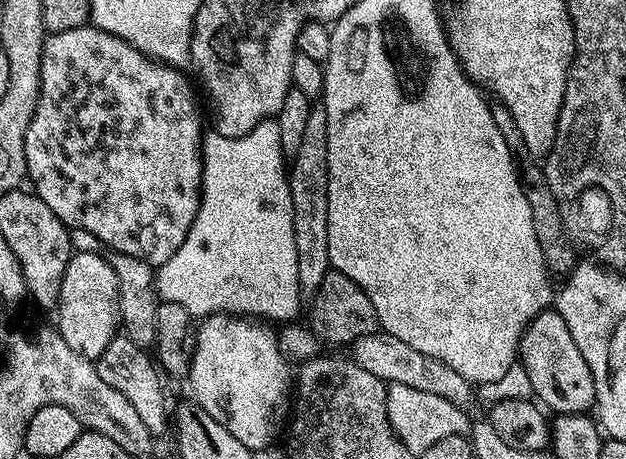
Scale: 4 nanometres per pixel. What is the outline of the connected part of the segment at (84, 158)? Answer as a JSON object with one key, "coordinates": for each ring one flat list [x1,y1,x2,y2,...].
{"coordinates":[[86,24,71,28,67,32,49,34,43,44,41,57,41,95,35,108,35,116,27,128,25,137,25,168,28,181,33,181,32,189,37,197,59,216,63,225,73,230,86,230,91,236,99,236,102,247,117,250,120,254,142,258,154,268,160,268,177,251,179,244,188,236,197,209,201,203,201,175,203,173,203,129,201,114,197,111,197,98,193,95,193,86,184,78,182,71,165,62,150,58,137,50,130,42,124,42,119,36,108,34,95,25]]}

